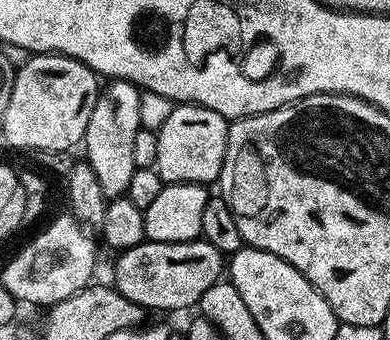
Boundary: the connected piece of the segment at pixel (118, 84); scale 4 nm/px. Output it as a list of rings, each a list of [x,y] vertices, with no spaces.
[[[110,80],[109,85],[100,90],[93,108],[91,119],[87,123],[83,142],[84,156],[98,176],[99,186],[106,198],[120,197],[128,190],[134,171],[132,145],[137,130],[142,128],[141,96],[142,90],[129,81]]]

